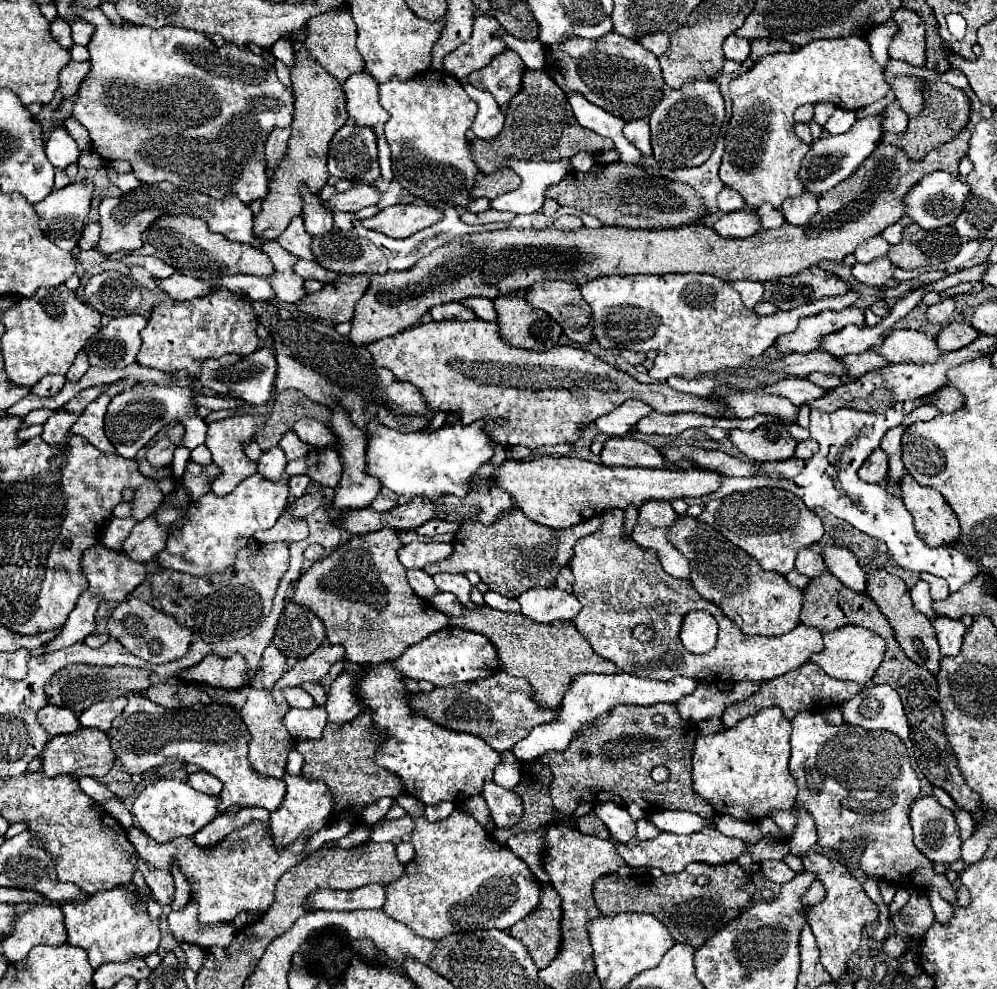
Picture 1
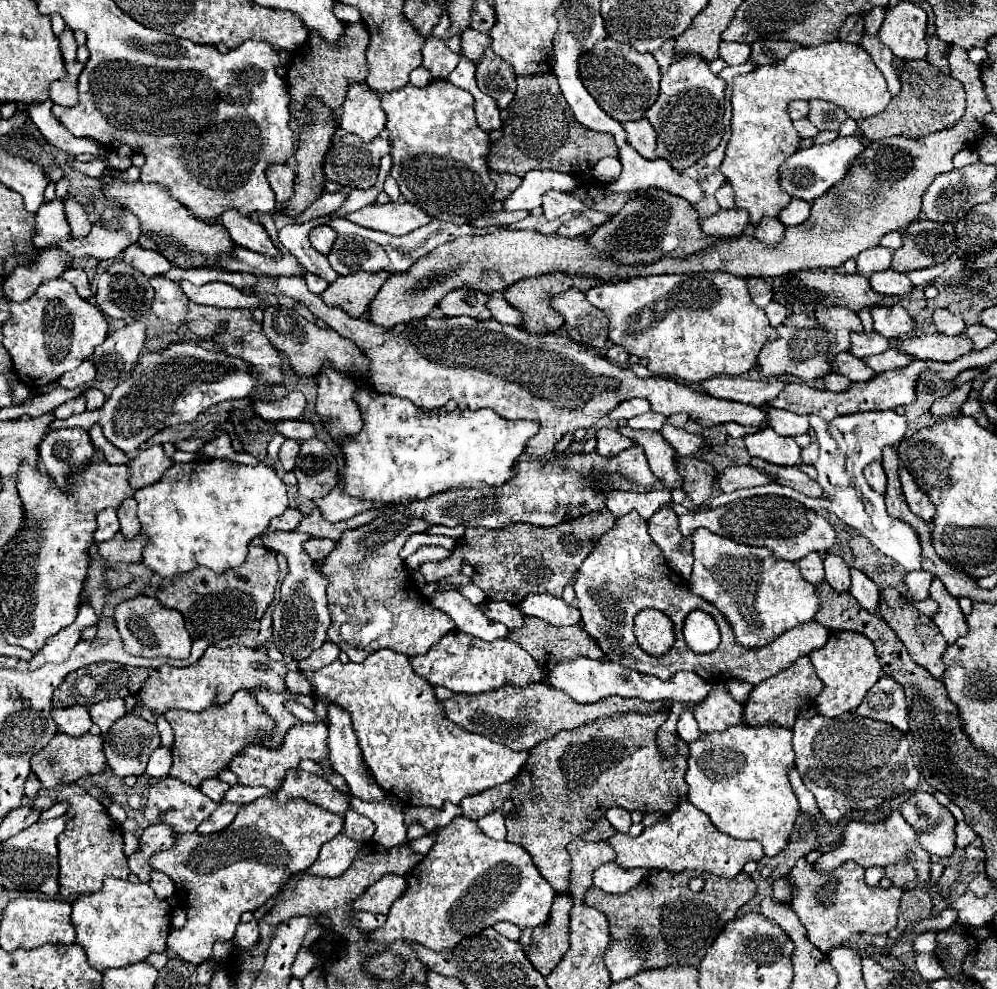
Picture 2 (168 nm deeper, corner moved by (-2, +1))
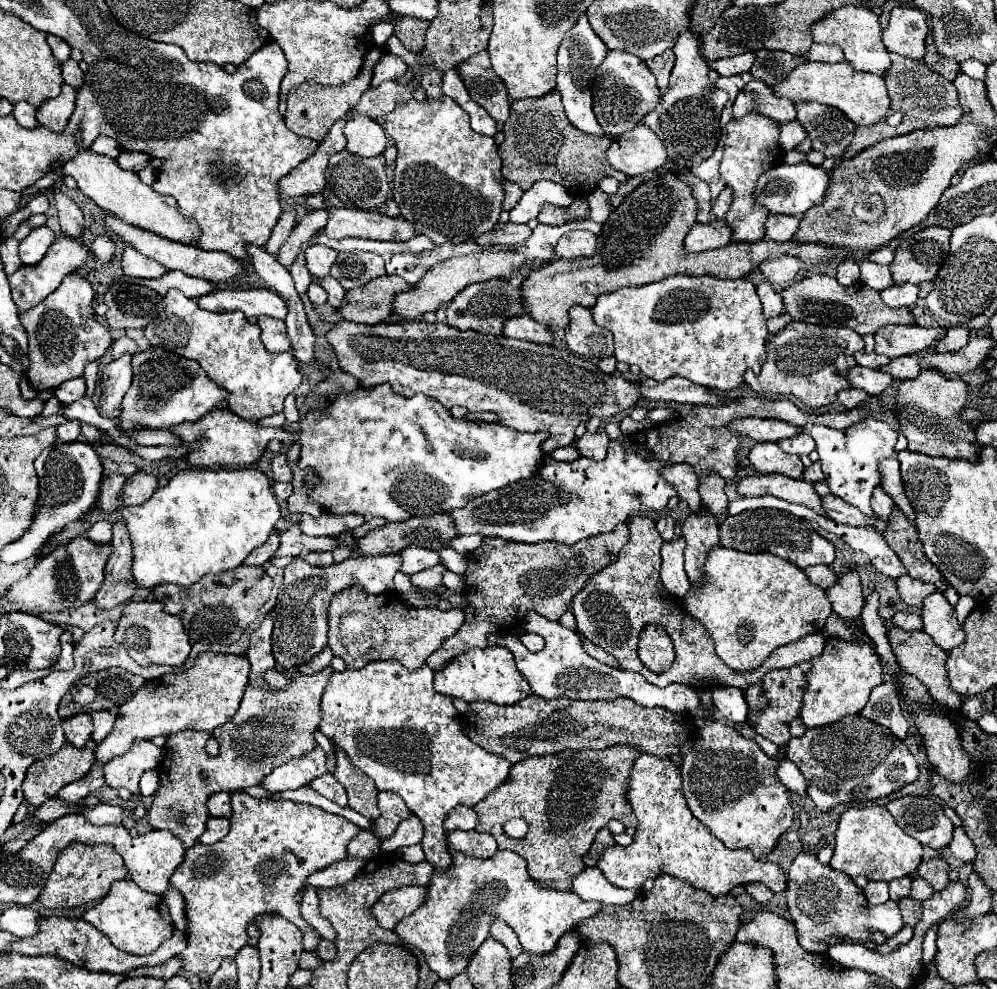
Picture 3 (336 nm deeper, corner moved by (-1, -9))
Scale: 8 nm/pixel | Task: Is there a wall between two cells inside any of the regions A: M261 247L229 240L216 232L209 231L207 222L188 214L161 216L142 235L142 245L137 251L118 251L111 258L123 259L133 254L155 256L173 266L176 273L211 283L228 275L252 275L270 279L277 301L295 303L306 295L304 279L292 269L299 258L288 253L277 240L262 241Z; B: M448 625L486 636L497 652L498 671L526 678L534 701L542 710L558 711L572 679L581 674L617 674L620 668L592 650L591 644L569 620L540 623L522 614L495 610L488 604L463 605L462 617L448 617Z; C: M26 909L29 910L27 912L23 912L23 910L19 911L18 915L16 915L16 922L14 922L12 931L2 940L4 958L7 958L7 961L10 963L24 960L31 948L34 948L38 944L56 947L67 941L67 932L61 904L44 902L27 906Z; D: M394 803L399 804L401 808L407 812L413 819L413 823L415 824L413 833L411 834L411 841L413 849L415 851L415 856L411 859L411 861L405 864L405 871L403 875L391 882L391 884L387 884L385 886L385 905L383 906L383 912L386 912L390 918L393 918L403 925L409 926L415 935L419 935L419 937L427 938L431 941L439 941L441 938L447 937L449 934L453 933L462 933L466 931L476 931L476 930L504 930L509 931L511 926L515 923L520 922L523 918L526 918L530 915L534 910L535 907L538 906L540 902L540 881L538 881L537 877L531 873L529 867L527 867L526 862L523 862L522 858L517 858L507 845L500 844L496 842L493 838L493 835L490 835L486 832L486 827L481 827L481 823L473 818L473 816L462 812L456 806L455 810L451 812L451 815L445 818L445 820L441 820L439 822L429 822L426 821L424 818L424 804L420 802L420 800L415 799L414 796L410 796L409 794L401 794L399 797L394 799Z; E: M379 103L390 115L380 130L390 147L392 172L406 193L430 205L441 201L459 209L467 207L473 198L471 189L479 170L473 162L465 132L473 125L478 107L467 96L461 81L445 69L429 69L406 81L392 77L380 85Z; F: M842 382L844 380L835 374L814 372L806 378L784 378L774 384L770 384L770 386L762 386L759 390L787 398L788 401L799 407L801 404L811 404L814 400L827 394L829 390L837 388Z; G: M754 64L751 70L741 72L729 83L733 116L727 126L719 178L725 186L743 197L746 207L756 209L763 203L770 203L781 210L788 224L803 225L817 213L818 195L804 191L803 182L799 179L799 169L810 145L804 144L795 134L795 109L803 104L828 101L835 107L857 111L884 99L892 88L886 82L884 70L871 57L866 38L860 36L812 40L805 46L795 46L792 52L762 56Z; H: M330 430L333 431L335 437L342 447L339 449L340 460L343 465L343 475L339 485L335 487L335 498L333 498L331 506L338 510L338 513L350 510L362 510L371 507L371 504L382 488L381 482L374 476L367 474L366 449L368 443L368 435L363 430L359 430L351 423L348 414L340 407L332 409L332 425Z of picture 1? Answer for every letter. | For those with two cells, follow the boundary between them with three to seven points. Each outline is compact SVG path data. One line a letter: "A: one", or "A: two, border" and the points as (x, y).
A: two, border (259, 247), (274, 268), (270, 278)
B: one
C: one
D: one
E: one
F: two, border (806, 379), (818, 385), (829, 389)
G: two, border (803, 190), (798, 195), (788, 197), (779, 206), (780, 208)
H: one

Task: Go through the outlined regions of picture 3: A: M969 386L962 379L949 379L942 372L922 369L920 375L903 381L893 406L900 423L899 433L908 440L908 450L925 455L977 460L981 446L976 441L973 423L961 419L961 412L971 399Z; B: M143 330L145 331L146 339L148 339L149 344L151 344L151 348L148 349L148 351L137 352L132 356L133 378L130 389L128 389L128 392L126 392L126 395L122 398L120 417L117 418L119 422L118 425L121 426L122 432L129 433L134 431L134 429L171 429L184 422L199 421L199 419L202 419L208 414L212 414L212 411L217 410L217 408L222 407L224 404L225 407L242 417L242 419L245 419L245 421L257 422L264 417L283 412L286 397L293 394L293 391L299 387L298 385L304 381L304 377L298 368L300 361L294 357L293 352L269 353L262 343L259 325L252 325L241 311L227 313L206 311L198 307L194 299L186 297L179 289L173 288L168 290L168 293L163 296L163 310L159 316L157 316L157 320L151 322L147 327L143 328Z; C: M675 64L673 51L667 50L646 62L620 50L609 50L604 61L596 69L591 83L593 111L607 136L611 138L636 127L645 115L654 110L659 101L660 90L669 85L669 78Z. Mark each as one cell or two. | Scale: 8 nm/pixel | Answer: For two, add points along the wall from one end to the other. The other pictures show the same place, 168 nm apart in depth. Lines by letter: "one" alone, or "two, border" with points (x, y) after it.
A: one
B: two, border (151, 346), (161, 347), (194, 359), (215, 382), (228, 392), (225, 404)
C: two, border (645, 62), (645, 65), (655, 77), (659, 90)

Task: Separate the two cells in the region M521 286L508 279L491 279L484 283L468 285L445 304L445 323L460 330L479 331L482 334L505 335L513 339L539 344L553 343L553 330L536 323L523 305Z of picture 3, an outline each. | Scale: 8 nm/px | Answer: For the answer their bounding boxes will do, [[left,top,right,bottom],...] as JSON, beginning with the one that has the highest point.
[[445,279,527,335],[501,315,553,344]]

